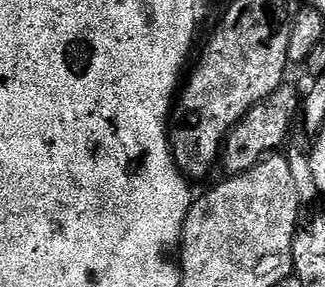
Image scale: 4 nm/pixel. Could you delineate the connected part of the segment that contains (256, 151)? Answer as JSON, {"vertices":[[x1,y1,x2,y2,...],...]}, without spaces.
{"vertices":[[284,83,277,87,277,91,273,91,273,95,269,95,261,103,257,103,250,109,245,116,237,122,231,129,230,135,223,142,221,150,221,169,223,165,224,174,234,175,236,173,244,173,249,171,256,165,257,162,263,160,264,157,274,154,287,141,287,136,291,133,291,124,296,124,297,118,301,113,301,93,300,90,295,90,290,83]]}

